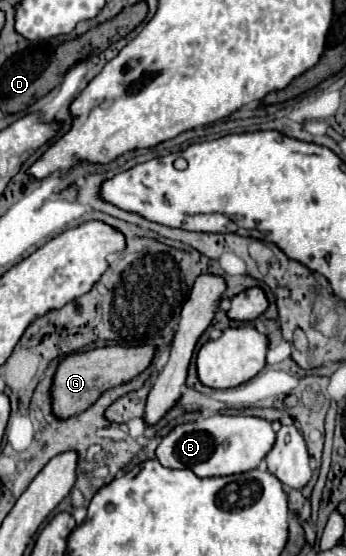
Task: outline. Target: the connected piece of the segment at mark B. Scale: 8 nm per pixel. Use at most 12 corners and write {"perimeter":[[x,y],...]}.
{"perimeter":[[215,414],[157,446],[165,468],[243,474],[275,444],[269,420]]}

